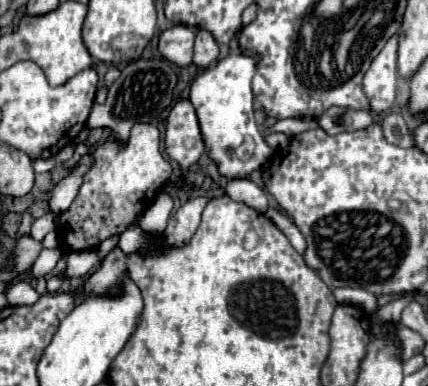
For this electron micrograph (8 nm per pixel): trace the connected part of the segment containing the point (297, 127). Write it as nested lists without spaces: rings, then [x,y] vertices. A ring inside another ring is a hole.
[[[282,119],[282,121],[276,121],[276,125],[270,129],[262,129],[262,133],[284,133],[288,137],[294,137],[304,129],[312,129],[312,127],[318,127],[318,125],[316,121],[310,121],[310,119]]]

